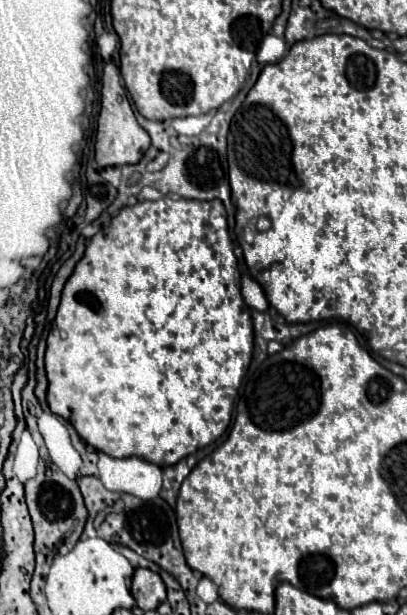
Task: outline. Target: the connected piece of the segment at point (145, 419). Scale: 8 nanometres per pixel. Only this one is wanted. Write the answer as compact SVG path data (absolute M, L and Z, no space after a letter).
M161 197L159 201L137 201L135 205L131 207L123 207L121 213L117 217L111 219L111 223L99 231L87 245L85 249L85 257L77 263L75 267L75 273L69 277L69 281L65 283L63 287L63 295L61 295L61 305L59 305L59 311L57 311L57 317L53 321L53 327L51 327L51 333L47 337L47 353L45 353L45 369L47 369L47 379L49 379L49 391L47 391L47 403L51 407L51 411L55 415L61 415L63 419L67 419L75 431L79 433L79 437L93 445L97 451L103 451L111 457L127 457L127 455L139 455L141 459L147 459L151 463L159 463L159 467L167 467L167 465L175 465L179 463L183 457L195 453L197 449L217 441L229 427L231 423L231 413L233 413L233 403L235 403L235 397L237 397L237 391L239 391L239 385L243 381L243 375L251 363L251 355L253 355L253 321L251 321L251 313L249 313L249 307L245 305L243 297L241 297L241 273L237 269L237 257L233 253L233 243L229 239L229 233L227 233L227 213L225 213L225 207L221 201L195 201L195 199L171 199L171 197Z

